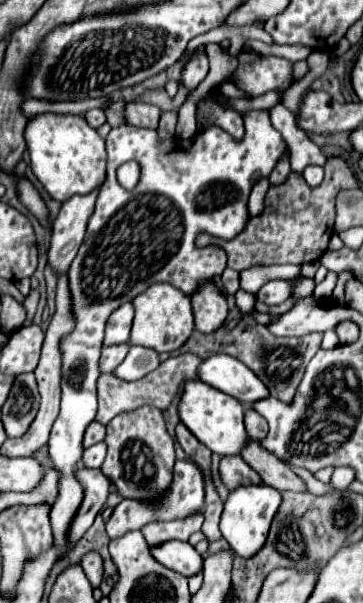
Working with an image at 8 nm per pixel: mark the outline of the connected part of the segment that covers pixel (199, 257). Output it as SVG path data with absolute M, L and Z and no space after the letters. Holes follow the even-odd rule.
M251 109L243 113L245 119L245 135L243 139L233 139L229 133L217 127L209 127L205 131L197 131L189 139L181 137L169 137L161 139L155 129L145 127L133 127L133 125L119 125L113 127L107 135L107 181L99 189L95 211L89 217L85 239L79 247L77 257L73 259L69 267L69 291L73 297L73 315L75 315L75 329L73 333L61 337L61 413L51 429L49 439L49 453L55 463L55 467L63 473L59 481L59 497L53 505L49 517L53 527L53 539L61 547L65 545L67 529L77 513L77 507L83 501L83 487L75 479L77 461L83 453L83 433L87 425L95 419L97 413L97 379L101 377L99 369L99 357L103 349L103 337L105 337L105 323L109 315L121 307L123 303L135 299L143 291L149 289L151 283L171 283L173 287L181 289L185 295L193 295L203 283L213 281L217 275L223 273L227 267L227 255L219 247L205 247L197 249L195 239L199 233L209 233L219 239L233 239L237 233L243 231L245 221L249 219L247 213L247 199L253 189L253 185L261 177L269 177L275 169L277 161L289 153L289 147L281 133L271 125L269 111L267 109ZM125 161L137 161L141 167L139 183L133 191L127 191L117 181L117 167Z

